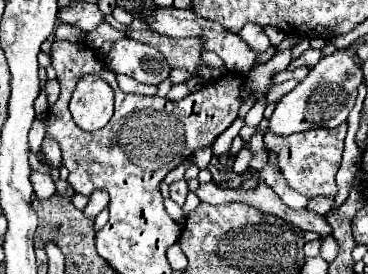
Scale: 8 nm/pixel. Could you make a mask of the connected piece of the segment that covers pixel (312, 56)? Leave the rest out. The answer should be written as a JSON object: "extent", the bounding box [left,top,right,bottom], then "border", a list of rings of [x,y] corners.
{"extent":[287,48,324,71],"border":[[[310,48],[297,59],[293,59],[287,69],[293,71],[301,66],[313,67],[323,57],[324,55],[321,53],[320,50]]]}

